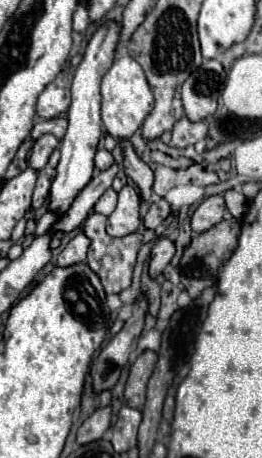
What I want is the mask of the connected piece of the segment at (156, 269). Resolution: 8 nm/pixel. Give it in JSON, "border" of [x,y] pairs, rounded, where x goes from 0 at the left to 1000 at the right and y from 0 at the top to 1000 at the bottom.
{"border":[[[607,517],[599,531],[576,544],[576,570],[569,570],[569,600],[576,600],[576,609],[599,609],[630,592],[630,583],[645,579],[660,557],[668,557],[660,526],[645,526],[630,517]]]}

